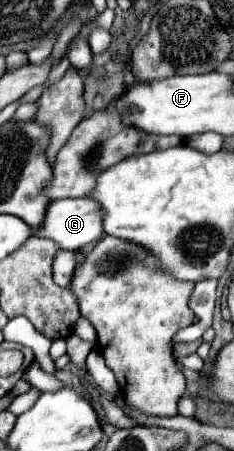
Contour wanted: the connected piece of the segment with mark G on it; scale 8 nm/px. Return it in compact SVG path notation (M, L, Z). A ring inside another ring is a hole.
M71 198L71 200L51 200L45 212L45 218L39 228L33 228L33 236L47 238L59 244L63 250L81 250L83 246L97 242L103 236L101 226L101 210L99 204L91 202L91 198Z

